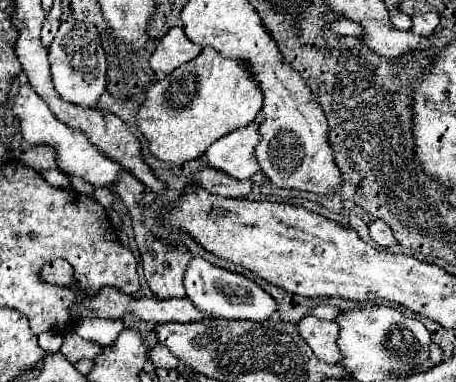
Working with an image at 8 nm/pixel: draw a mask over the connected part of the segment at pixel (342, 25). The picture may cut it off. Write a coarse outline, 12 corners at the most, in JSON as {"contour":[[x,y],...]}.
{"contour":[[344,18],[328,24],[340,36],[356,36],[362,34],[350,18]]}

